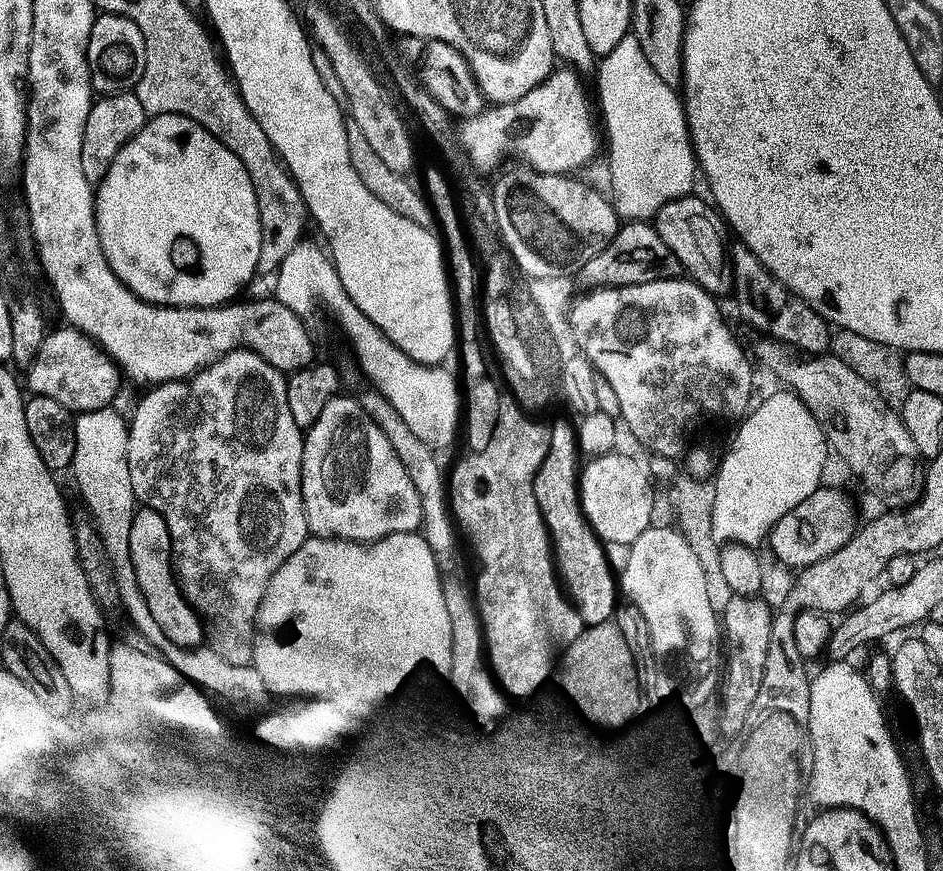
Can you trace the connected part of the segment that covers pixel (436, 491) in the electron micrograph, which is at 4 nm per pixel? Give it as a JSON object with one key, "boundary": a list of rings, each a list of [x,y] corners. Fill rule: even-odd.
{"boundary":[[[373,394],[373,396],[363,397],[364,409],[367,410],[368,416],[382,430],[382,434],[386,434],[386,438],[390,438],[390,446],[394,446],[394,450],[398,454],[398,458],[402,458],[402,466],[406,466],[406,474],[410,474],[410,480],[418,490],[419,497],[422,498],[423,522],[422,535],[427,544],[431,547],[437,558],[437,563],[447,566],[452,560],[451,551],[454,548],[456,538],[456,528],[450,513],[448,503],[448,494],[446,491],[446,472],[440,469],[441,461],[432,452],[425,442],[417,437],[410,430],[410,426],[402,420],[402,416],[398,414],[398,410],[391,405],[384,396]]]}

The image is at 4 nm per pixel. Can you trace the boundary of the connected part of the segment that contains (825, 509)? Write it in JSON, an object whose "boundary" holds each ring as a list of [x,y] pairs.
{"boundary":[[[821,486],[802,502],[802,506],[790,510],[790,514],[772,527],[772,552],[777,556],[775,559],[789,570],[809,568],[845,548],[855,535],[855,522],[856,512],[851,502],[838,489]]]}

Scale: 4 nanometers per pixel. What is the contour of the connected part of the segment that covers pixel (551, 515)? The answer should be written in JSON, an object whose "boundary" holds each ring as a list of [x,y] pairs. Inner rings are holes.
{"boundary":[[[566,422],[554,424],[550,452],[536,475],[534,497],[542,510],[542,518],[552,537],[552,551],[556,561],[556,571],[566,589],[566,595],[573,608],[587,627],[613,623],[616,612],[616,592],[618,596],[618,576],[612,573],[608,561],[609,549],[599,534],[592,528],[588,515],[584,513],[584,502],[580,499],[579,472],[580,451],[574,426]]]}

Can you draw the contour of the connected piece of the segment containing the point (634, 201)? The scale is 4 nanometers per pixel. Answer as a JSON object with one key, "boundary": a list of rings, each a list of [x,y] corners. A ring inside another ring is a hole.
{"boundary":[[[629,34],[600,64],[600,102],[608,122],[608,136],[612,142],[612,194],[619,214],[624,218],[639,218],[648,222],[667,203],[693,195],[696,188],[698,161],[692,147],[692,133],[688,126],[685,105],[668,86],[658,86],[656,71],[650,66],[635,35]]]}

